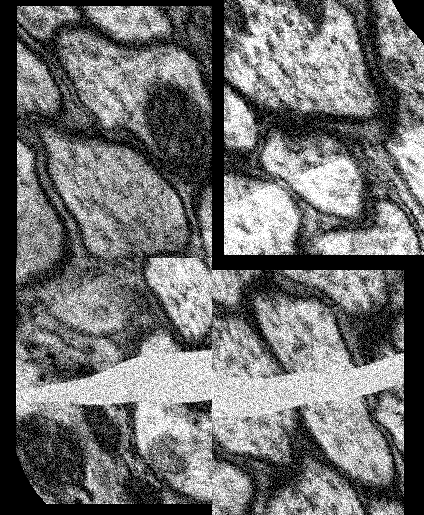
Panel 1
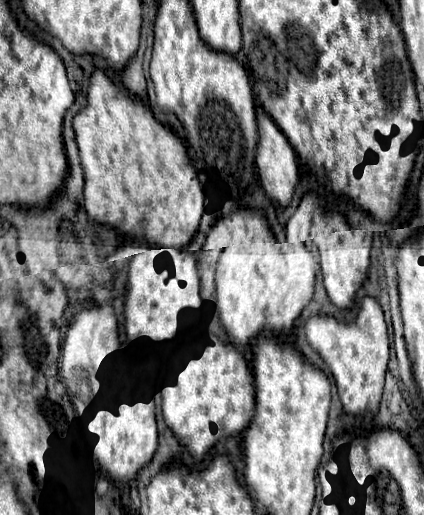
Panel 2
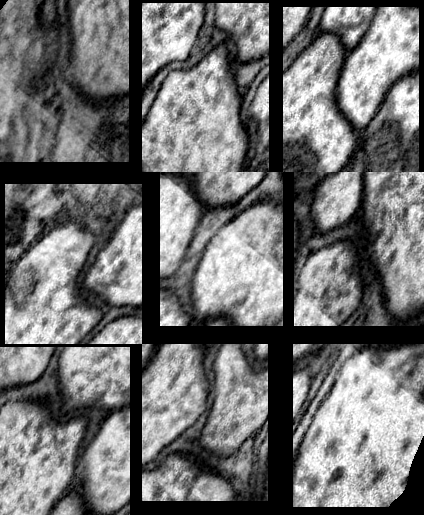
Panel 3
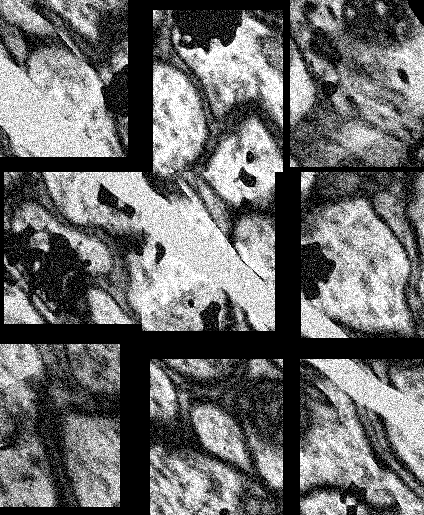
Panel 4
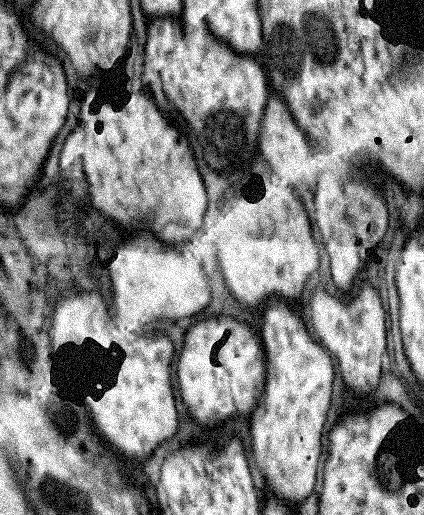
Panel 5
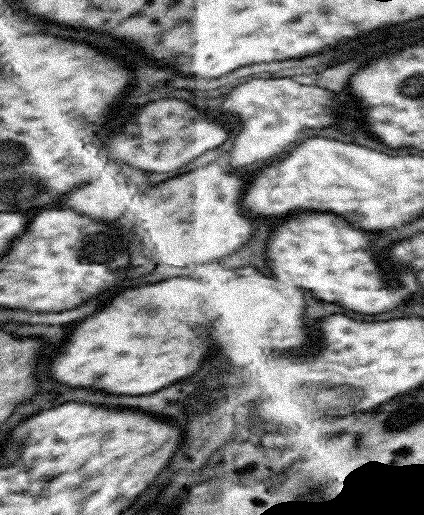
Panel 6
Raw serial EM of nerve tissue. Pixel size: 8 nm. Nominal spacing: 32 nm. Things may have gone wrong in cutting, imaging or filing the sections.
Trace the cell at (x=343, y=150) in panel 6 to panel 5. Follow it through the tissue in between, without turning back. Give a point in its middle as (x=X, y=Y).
(x=286, y=429)

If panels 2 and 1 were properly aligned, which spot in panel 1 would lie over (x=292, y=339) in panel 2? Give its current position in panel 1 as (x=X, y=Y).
(x=269, y=277)

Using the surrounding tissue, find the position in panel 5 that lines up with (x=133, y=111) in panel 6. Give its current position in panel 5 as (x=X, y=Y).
(x=379, y=184)

